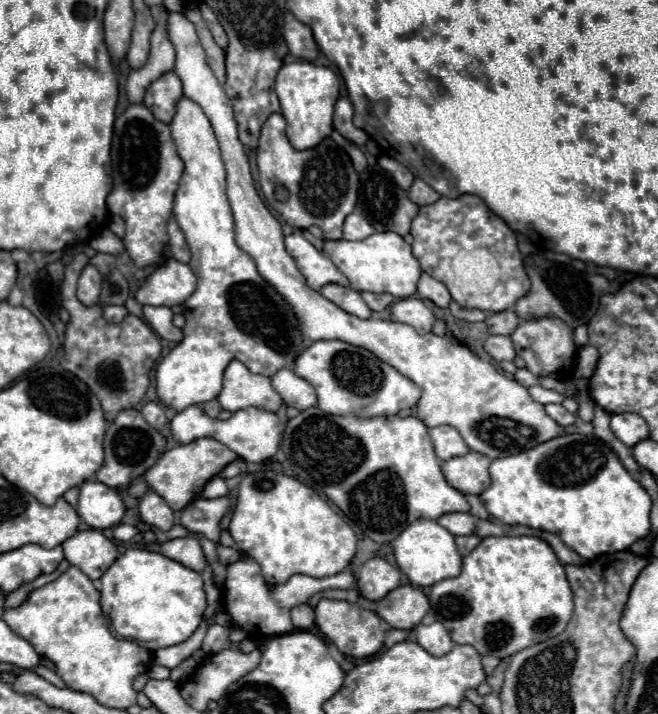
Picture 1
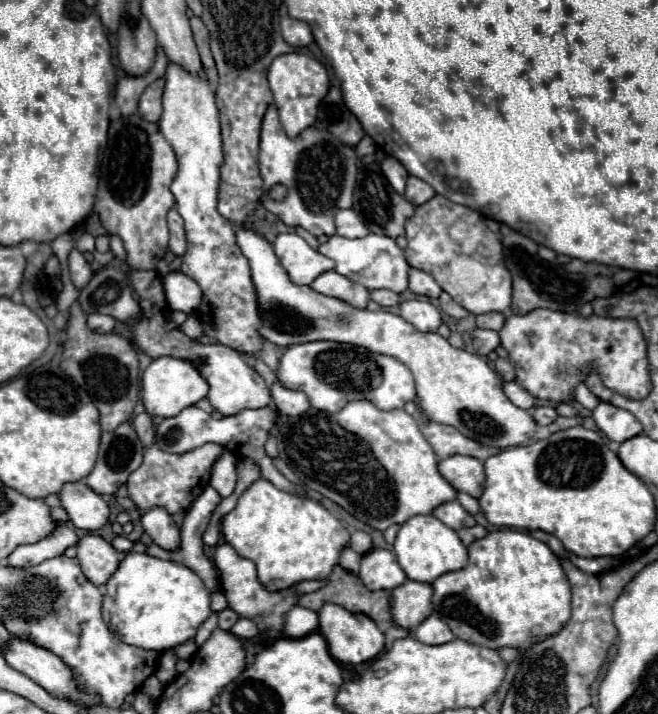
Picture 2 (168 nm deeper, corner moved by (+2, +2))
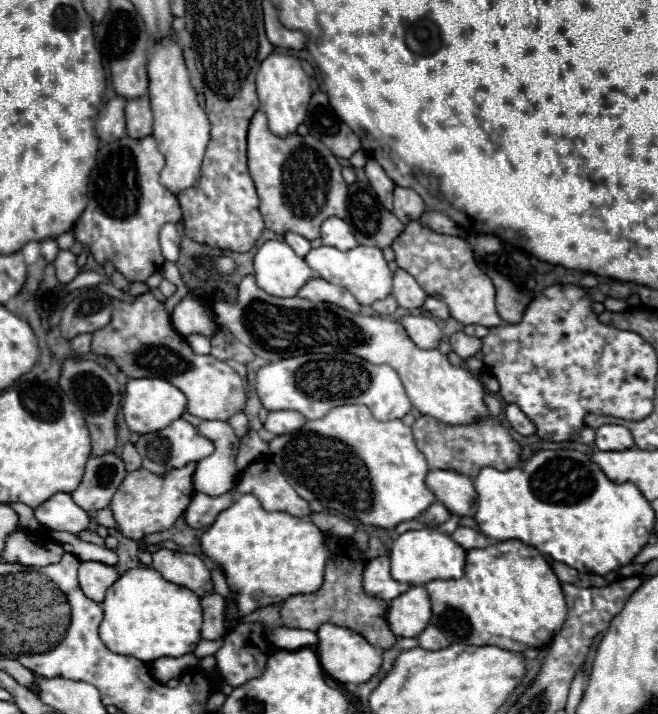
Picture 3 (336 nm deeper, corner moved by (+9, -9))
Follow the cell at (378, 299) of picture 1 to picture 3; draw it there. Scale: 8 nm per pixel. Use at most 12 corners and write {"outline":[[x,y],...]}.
{"outline":[[393,296],[373,302],[373,310],[389,316],[397,310]]}

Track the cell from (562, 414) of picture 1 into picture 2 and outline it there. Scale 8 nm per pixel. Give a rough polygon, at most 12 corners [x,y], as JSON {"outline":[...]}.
{"outline":[[538,405],[532,417],[538,425],[550,425],[558,417],[550,405]]}

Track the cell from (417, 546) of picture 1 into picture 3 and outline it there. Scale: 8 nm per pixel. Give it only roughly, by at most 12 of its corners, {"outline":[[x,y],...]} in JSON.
{"outline":[[435,528],[401,534],[389,552],[405,584],[461,578],[465,550]]}

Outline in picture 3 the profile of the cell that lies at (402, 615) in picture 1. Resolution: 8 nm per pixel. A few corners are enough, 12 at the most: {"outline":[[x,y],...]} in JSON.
{"outline":[[423,586],[389,602],[395,636],[419,636],[431,618]]}

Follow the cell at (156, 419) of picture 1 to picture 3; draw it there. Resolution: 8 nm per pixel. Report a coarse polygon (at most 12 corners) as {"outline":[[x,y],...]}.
{"outline":[[133,442],[123,446],[123,456],[129,472],[141,466],[141,456]]}

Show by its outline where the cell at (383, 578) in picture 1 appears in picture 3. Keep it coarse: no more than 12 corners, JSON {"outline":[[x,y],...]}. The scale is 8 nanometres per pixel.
{"outline":[[377,556],[363,570],[369,596],[393,600],[409,584],[389,574],[389,556]]}

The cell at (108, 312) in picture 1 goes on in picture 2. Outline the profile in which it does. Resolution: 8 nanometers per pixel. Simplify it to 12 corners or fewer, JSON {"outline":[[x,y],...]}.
{"outline":[[92,313],[90,329],[96,333],[110,333],[116,321],[108,315]]}

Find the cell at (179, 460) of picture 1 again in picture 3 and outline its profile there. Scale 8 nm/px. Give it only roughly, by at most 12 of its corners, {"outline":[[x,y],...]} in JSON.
{"outline":[[195,468],[129,472],[111,500],[123,536],[171,528]]}

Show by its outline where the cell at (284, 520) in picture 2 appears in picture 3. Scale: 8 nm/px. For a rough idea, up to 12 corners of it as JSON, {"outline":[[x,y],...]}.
{"outline":[[253,494],[201,536],[241,618],[317,592],[331,556],[309,518]]}

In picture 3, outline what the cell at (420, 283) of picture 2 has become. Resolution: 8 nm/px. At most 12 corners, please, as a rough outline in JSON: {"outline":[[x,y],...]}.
{"outline":[[395,272],[393,296],[401,308],[421,308],[427,292],[411,274]]}

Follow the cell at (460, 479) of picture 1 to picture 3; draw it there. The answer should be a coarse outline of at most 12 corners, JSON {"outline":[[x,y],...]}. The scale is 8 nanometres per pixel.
{"outline":[[429,470],[427,488],[451,514],[473,516],[477,492],[469,476]]}

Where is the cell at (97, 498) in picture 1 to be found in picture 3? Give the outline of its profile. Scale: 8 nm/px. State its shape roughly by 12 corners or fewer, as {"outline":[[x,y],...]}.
{"outline":[[53,494],[35,510],[51,530],[79,534],[91,524],[89,514],[71,494]]}

